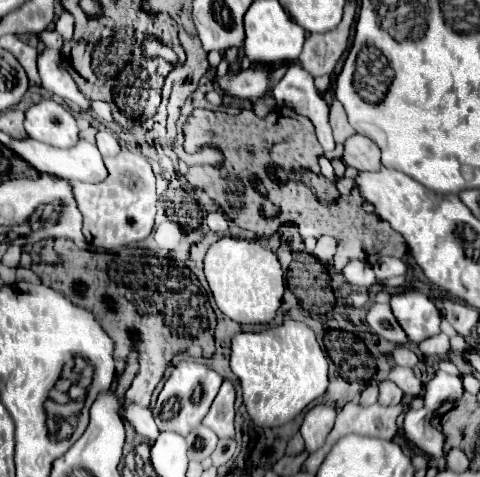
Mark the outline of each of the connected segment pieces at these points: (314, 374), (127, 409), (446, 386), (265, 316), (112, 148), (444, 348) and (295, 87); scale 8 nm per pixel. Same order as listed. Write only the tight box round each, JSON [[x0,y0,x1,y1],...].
[[230,320,328,428],[124,402,160,440],[424,370,462,408],[204,236,284,324],[96,130,120,152],[418,334,450,356],[272,62,334,152]]

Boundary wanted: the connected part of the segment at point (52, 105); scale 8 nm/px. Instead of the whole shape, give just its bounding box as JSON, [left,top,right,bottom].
[24,98,78,148]

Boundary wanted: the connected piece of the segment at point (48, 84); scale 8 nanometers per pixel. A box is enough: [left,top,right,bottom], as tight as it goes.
[38,50,92,112]

